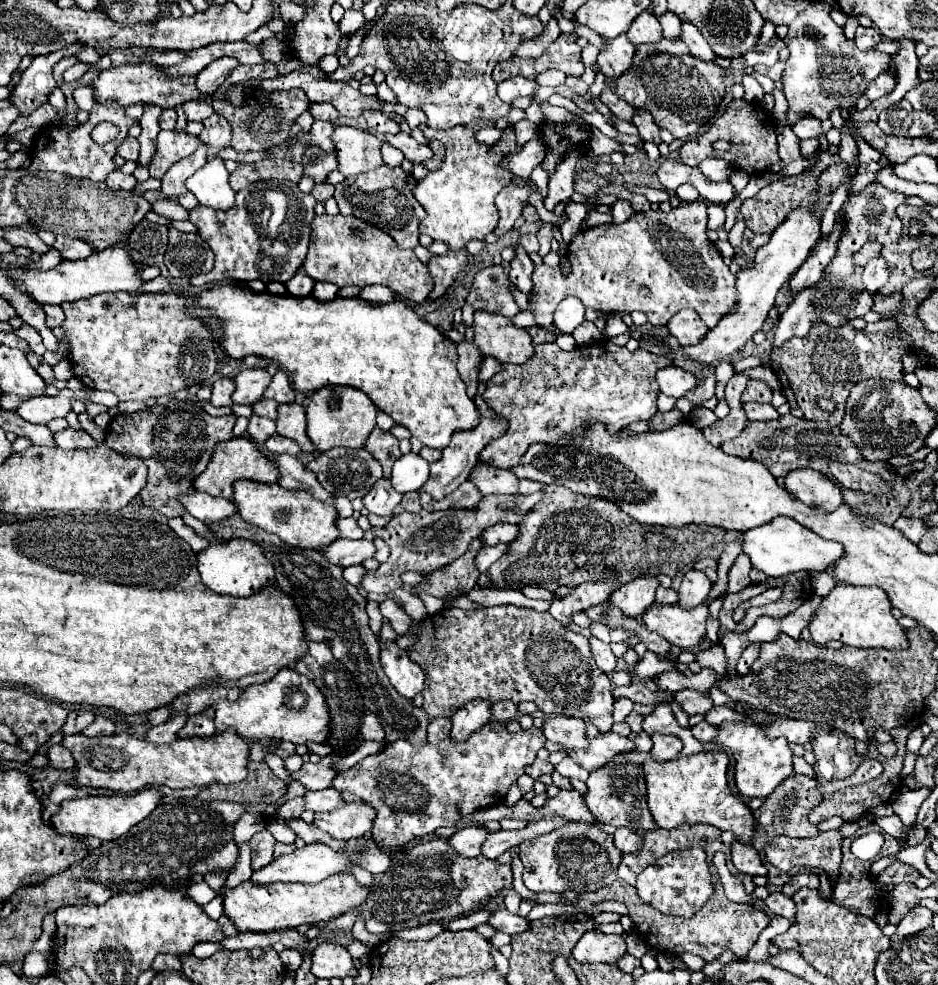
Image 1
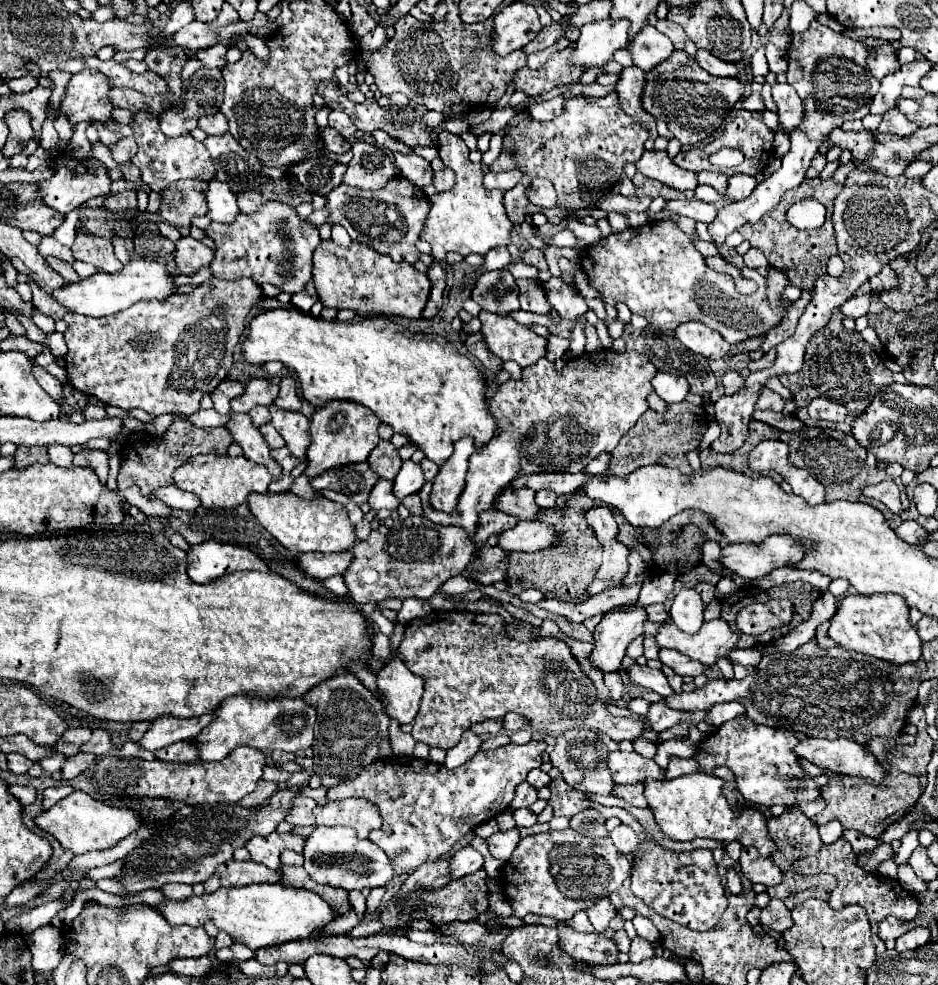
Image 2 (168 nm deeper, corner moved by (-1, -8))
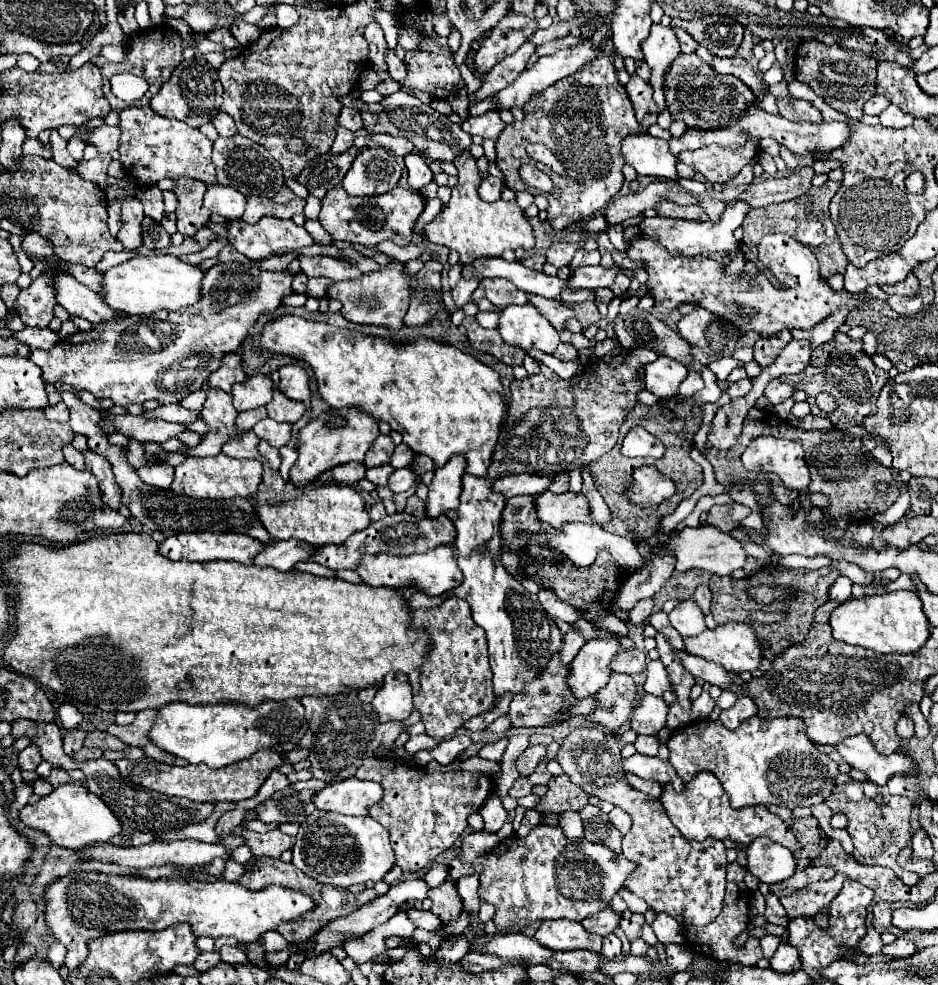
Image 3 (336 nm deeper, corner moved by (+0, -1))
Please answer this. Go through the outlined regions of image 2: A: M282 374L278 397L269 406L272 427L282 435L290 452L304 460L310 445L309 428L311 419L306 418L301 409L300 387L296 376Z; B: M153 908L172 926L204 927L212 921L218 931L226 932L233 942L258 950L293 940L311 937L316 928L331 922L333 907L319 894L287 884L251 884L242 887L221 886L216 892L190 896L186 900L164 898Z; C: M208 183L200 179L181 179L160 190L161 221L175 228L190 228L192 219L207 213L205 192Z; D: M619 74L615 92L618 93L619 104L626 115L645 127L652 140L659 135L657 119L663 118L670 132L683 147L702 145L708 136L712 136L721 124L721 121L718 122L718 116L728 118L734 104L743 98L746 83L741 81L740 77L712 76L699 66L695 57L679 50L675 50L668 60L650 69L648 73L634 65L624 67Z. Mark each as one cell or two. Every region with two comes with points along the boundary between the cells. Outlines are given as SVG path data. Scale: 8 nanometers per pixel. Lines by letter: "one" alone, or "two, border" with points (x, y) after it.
A: two, border (272, 403), (283, 409), (298, 411)
B: one
C: one
D: two, border (645, 73), (641, 103), (650, 114), (657, 118)

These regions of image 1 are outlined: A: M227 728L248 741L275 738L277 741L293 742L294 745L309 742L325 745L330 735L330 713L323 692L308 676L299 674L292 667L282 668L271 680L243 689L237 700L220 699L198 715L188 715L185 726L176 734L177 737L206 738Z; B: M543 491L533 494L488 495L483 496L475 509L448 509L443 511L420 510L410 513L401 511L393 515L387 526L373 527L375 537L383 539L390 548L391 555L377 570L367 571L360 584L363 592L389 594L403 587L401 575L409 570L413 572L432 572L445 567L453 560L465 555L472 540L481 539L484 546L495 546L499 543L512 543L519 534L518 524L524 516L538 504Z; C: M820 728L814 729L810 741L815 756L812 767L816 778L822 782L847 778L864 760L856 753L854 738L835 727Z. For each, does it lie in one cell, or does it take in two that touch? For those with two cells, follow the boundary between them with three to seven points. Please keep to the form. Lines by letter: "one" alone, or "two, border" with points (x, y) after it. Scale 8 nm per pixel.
A: two, border (214, 705), (213, 720), (216, 732)
B: two, border (517, 525), (507, 522), (495, 522), (487, 527), (478, 538)
C: one

